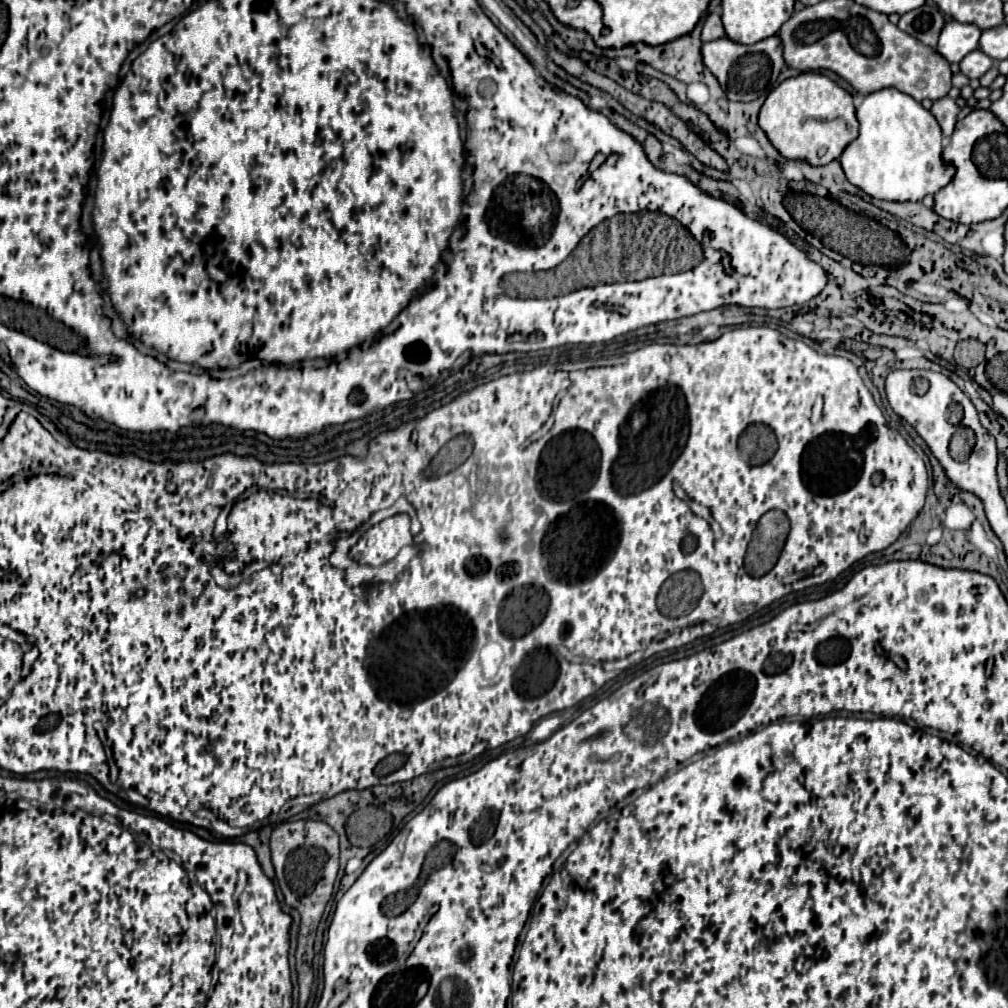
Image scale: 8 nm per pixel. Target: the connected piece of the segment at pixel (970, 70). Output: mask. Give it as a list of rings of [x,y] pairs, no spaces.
[[[973,50],[969,52],[969,56],[965,56],[959,64],[961,72],[967,76],[967,78],[981,78],[989,68],[993,66],[993,60],[983,54],[981,50]]]

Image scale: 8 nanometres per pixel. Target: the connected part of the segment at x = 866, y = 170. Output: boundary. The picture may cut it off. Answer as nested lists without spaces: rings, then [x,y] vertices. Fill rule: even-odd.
[[[883,88],[879,92],[873,92],[869,96],[865,96],[863,104],[857,108],[857,120],[861,124],[859,128],[859,136],[855,142],[851,142],[839,162],[841,168],[847,176],[847,180],[861,188],[865,194],[869,194],[871,198],[877,200],[889,200],[889,202],[919,202],[923,200],[927,194],[935,194],[937,190],[941,190],[943,186],[947,186],[955,174],[953,166],[945,166],[943,158],[941,158],[941,128],[937,124],[937,120],[933,118],[933,114],[929,110],[925,110],[917,100],[913,100],[911,96],[895,90],[895,88]]]

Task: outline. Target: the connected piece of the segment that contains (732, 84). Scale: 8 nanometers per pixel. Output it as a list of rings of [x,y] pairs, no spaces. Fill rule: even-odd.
[[[777,36],[765,38],[751,46],[735,44],[729,38],[711,40],[701,46],[701,56],[703,56],[703,64],[719,80],[727,98],[735,100],[735,102],[757,100],[767,88],[771,88],[775,84],[781,68],[785,66],[783,54],[781,54],[781,40]]]

